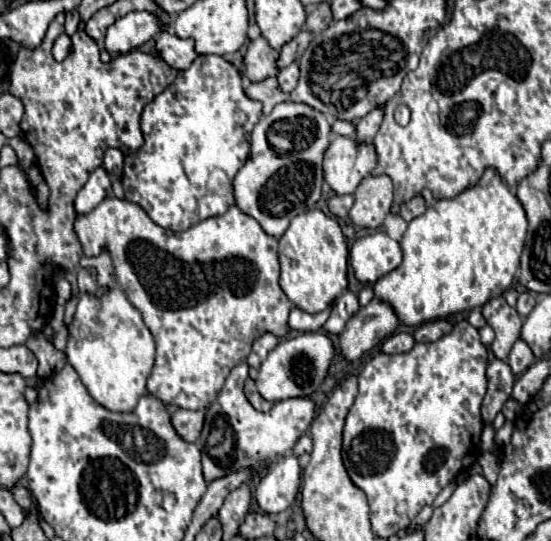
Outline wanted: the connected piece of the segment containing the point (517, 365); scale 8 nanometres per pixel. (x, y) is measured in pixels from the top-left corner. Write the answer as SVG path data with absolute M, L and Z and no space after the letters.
M519 339L519 341L513 345L513 349L511 349L511 353L509 353L509 359L507 359L511 371L513 371L515 375L521 375L521 373L525 373L525 371L533 365L533 361L535 361L535 357L533 357L529 345Z

